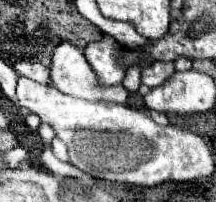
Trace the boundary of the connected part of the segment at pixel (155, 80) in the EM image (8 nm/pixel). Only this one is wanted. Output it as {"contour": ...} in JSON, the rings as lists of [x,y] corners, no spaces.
{"contour":[[[153,62],[153,64],[147,64],[143,66],[141,70],[141,82],[149,88],[153,86],[161,86],[173,72],[173,62]]]}

